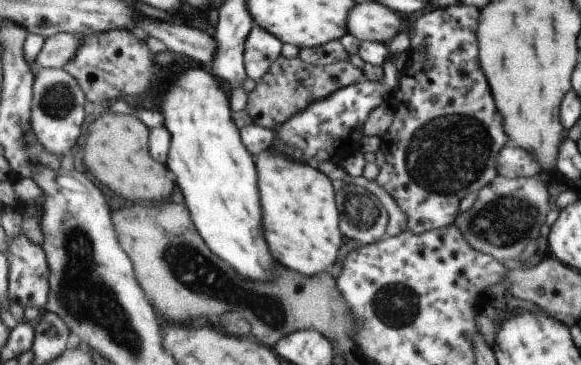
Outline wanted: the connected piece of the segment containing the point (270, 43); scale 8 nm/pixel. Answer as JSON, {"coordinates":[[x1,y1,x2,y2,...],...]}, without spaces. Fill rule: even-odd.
{"coordinates":[[256,24,246,43,244,64,248,77,258,82,281,57,283,42,269,30]]}

